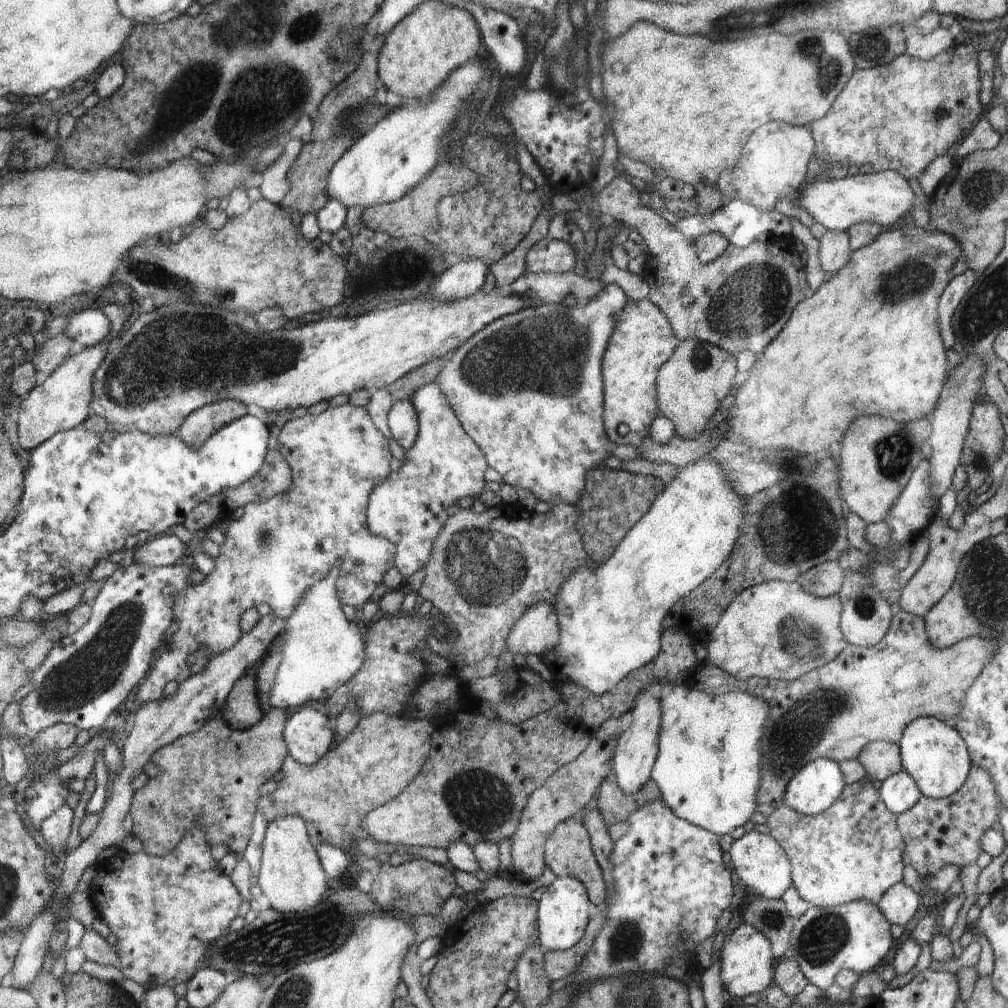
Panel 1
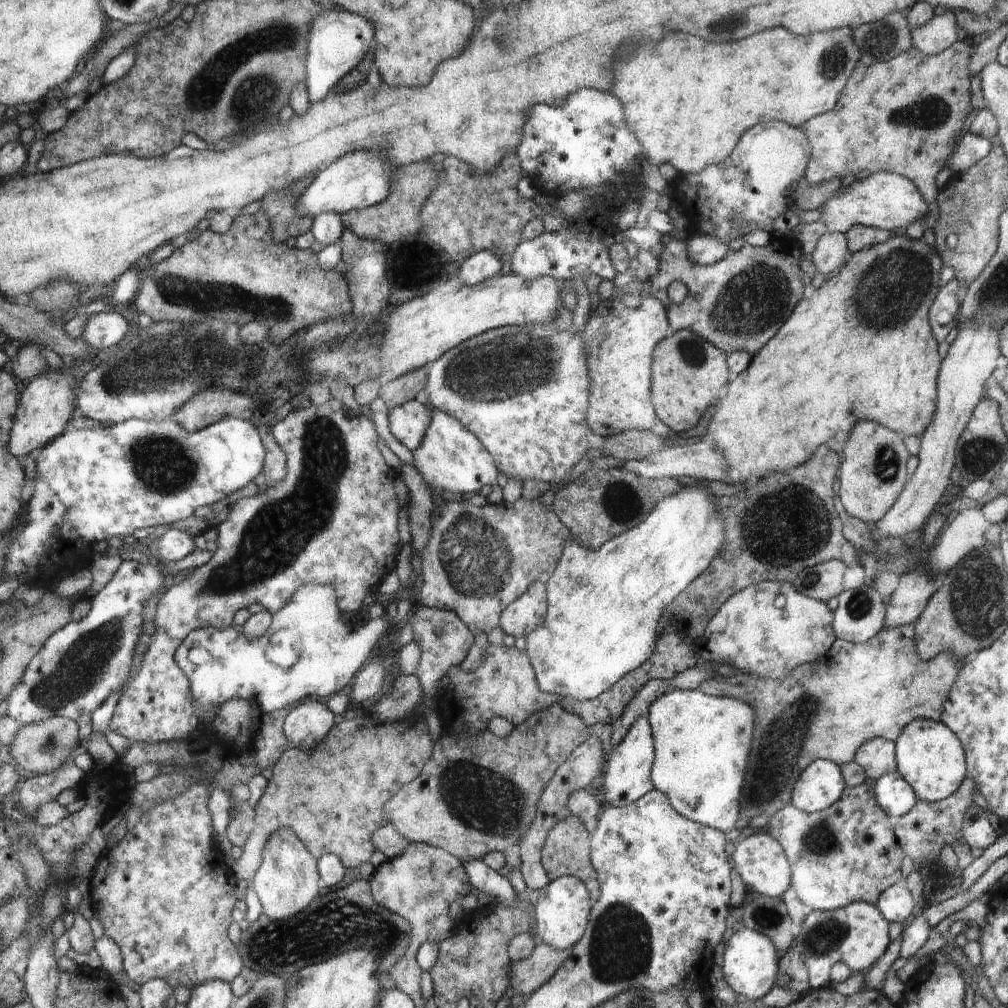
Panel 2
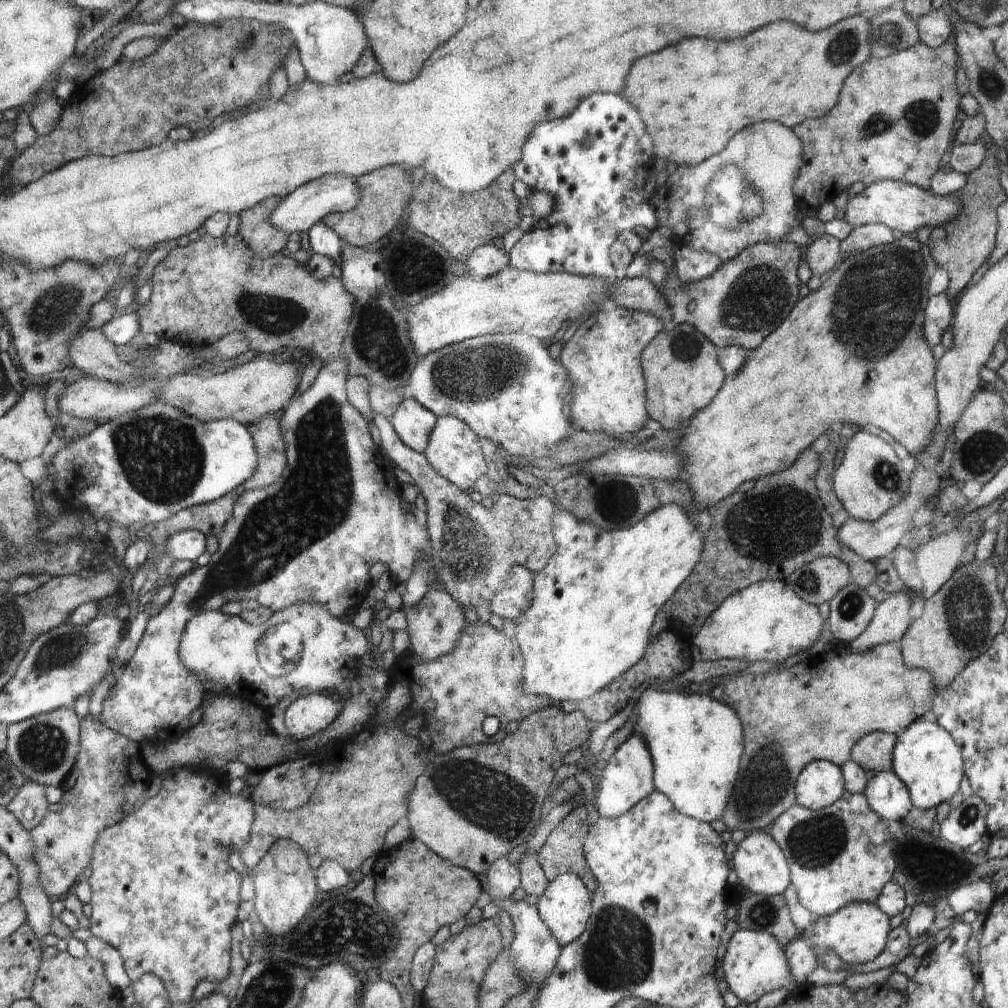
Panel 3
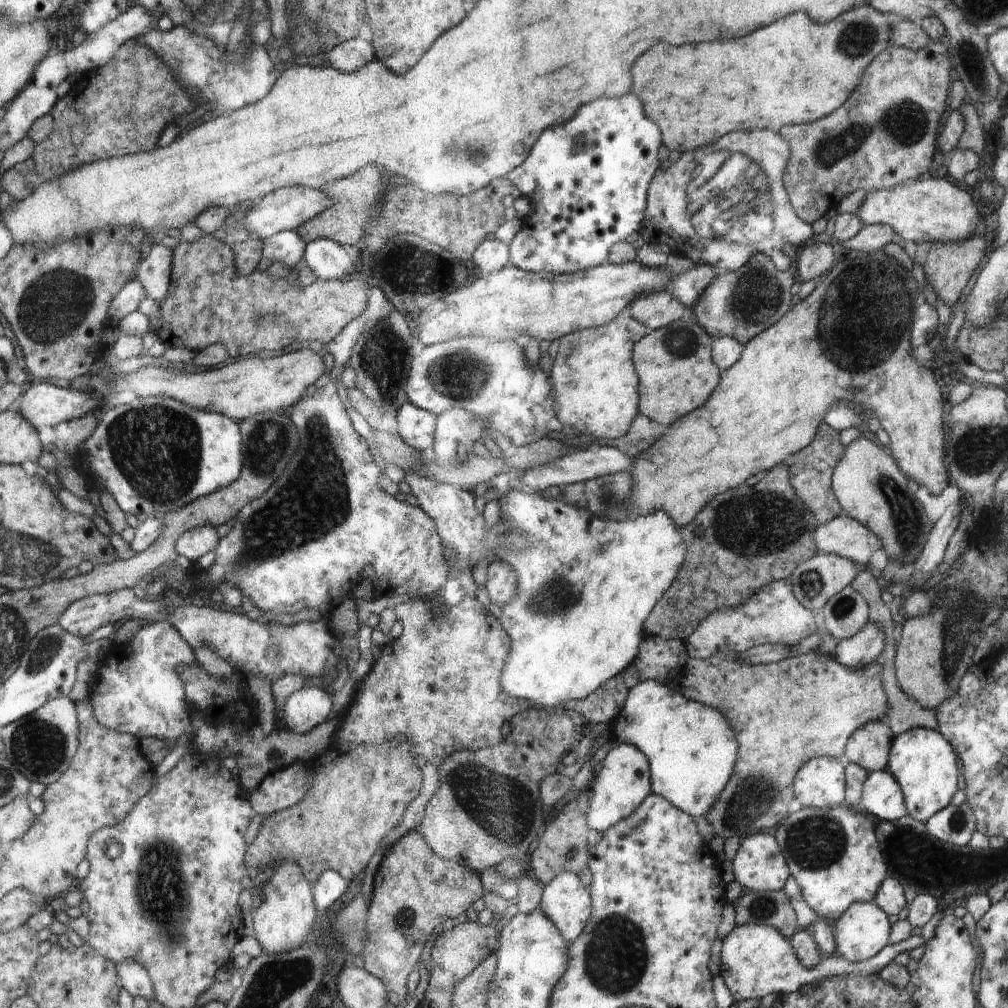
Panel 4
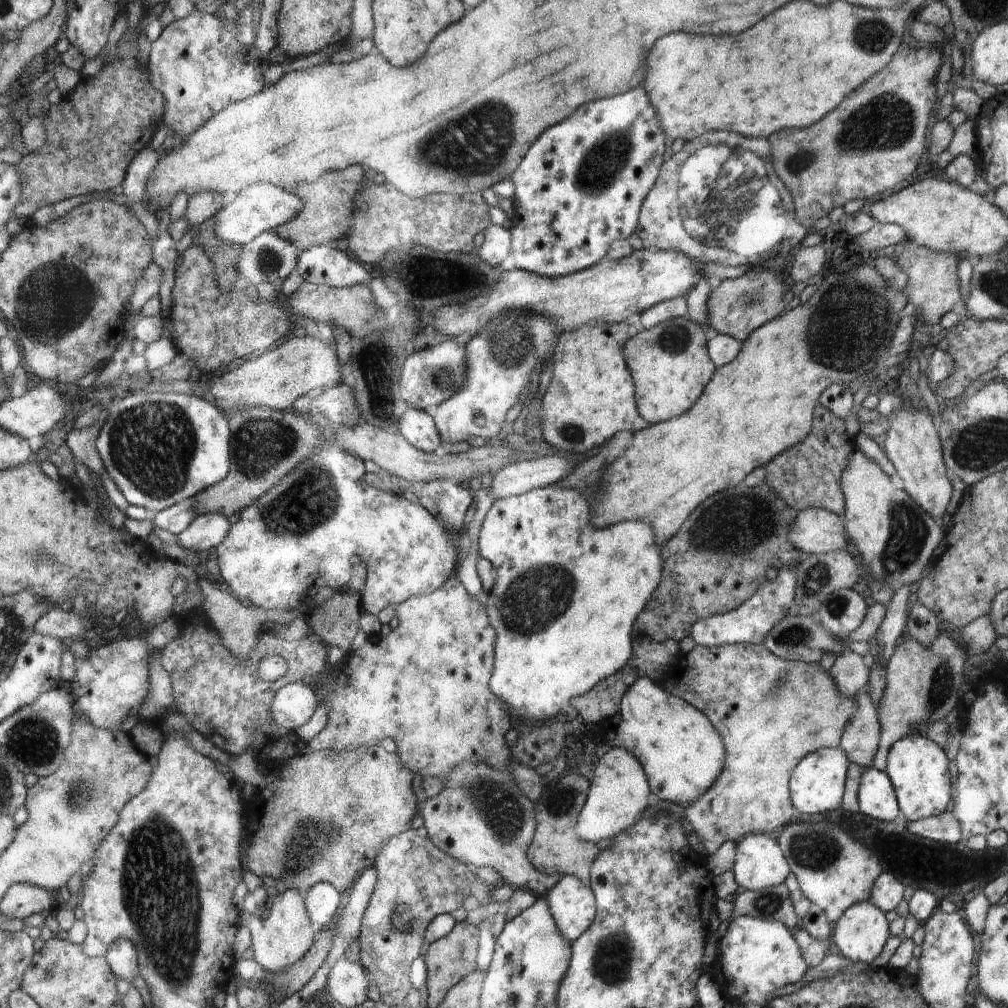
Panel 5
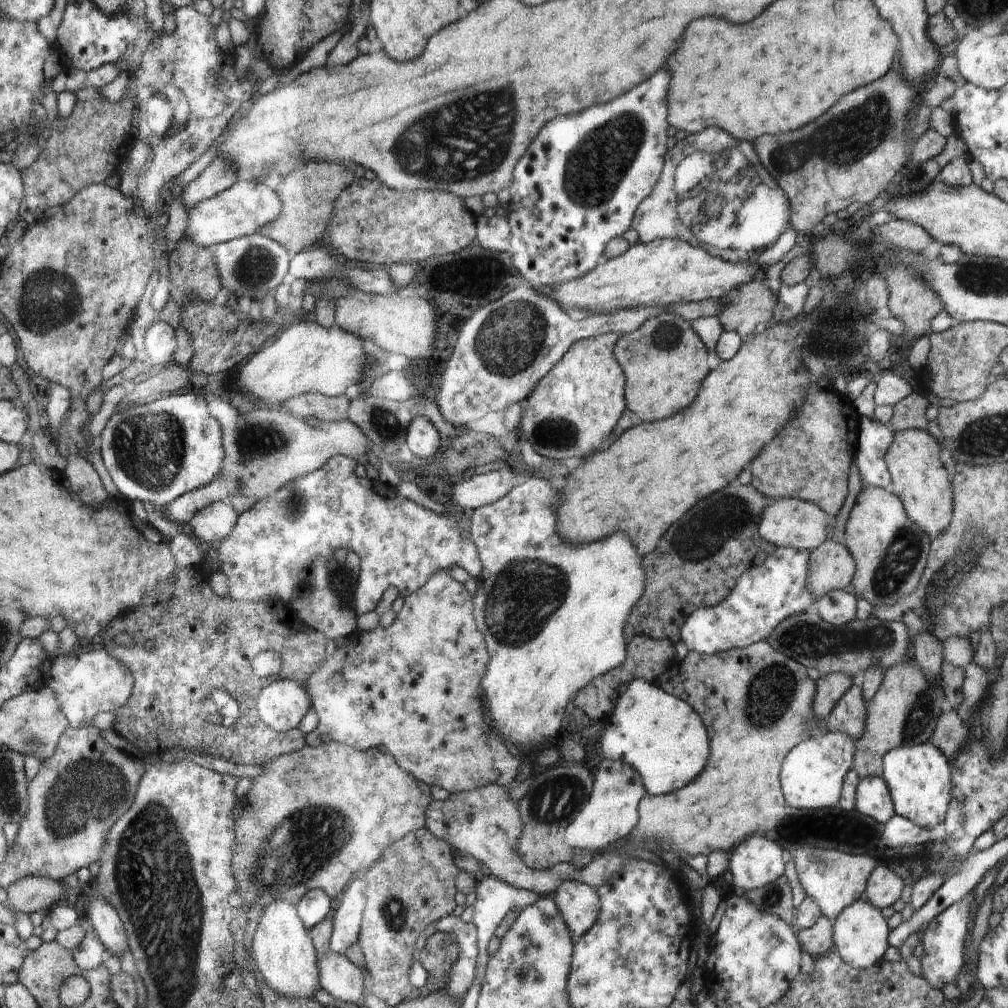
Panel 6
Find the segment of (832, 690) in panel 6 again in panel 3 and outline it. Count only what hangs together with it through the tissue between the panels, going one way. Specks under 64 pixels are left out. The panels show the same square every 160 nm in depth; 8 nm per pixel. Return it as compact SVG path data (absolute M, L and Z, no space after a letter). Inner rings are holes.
M901 591L876 604L870 624L850 644L851 651L868 650L878 644L900 641L910 626L908 610L913 601L909 593Z

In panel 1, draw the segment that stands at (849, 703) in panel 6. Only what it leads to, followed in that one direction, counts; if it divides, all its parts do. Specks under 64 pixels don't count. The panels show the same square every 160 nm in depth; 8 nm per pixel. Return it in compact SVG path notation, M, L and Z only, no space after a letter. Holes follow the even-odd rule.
M871 742L861 750L857 759L867 772L866 778L876 784L904 770L901 762L901 749L896 743Z

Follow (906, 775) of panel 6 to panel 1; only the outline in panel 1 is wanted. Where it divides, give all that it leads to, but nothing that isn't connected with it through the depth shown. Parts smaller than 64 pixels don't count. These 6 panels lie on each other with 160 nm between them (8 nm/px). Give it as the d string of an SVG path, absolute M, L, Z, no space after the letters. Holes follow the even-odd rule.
M920 717L904 730L898 744L904 770L916 781L925 797L941 799L962 788L969 778L970 758L962 735L949 723L936 717Z

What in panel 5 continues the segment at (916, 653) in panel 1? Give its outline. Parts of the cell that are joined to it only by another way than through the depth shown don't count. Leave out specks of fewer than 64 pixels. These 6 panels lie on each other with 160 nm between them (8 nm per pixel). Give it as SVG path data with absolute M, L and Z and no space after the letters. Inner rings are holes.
M764 644L696 645L692 652L681 654L669 666L660 686L704 712L710 722L722 730L721 738L726 738L726 746L730 746L730 766L726 766L722 782L718 782L710 794L686 805L682 817L685 816L684 820L688 822L688 832L698 834L710 855L728 840L736 842L752 832L771 835L782 824L792 823L794 808L788 782L791 782L797 764L815 750L838 748L847 723L859 710L856 696L847 697L841 693L831 674L820 667L820 662L788 662L778 658Z

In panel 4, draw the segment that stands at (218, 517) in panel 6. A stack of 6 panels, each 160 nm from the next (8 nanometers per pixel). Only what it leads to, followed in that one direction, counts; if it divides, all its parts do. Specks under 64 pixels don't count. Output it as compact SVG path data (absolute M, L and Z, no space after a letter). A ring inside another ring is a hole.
M213 526L192 528L182 533L180 540L176 542L177 554L186 557L194 564L206 552L214 551L219 540L216 528Z

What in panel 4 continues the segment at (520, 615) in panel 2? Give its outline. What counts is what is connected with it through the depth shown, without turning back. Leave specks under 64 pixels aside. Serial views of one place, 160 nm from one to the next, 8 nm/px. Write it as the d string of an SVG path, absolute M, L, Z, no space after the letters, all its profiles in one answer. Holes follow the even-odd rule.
M496 558L488 564L488 574L484 587L492 603L502 608L515 596L517 576L514 569Z

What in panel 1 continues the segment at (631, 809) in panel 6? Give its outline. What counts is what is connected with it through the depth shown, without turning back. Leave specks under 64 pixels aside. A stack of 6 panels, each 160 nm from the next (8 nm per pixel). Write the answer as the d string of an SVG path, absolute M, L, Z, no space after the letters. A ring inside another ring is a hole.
M648 686L642 691L638 704L632 712L633 720L628 729L617 739L613 754L613 770L621 789L634 794L652 780L653 766L660 754L660 730L663 718L662 702L658 697L656 686Z

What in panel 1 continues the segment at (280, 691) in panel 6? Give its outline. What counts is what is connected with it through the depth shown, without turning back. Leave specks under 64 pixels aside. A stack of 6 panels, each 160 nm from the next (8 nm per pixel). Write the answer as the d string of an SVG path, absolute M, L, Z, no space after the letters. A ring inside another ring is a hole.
M313 708L297 709L289 713L284 730L289 756L297 759L303 765L316 765L329 752L330 744L334 740L334 732L332 732L330 721L324 716L324 712L320 714L317 709Z

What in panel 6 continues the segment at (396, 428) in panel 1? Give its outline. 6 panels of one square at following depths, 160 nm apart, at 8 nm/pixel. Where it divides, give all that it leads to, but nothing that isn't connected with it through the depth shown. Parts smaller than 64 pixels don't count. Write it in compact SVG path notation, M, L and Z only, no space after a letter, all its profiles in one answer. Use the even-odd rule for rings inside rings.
M414 416L408 428L406 442L408 442L408 448L412 450L412 454L426 458L426 456L436 455L438 452L440 432L426 420L426 417Z

